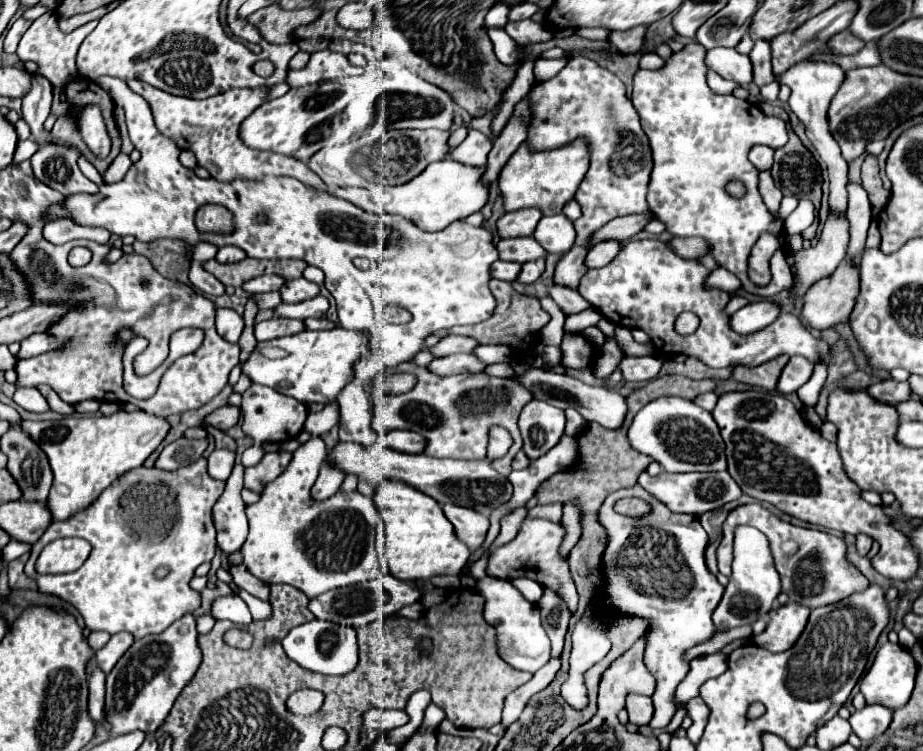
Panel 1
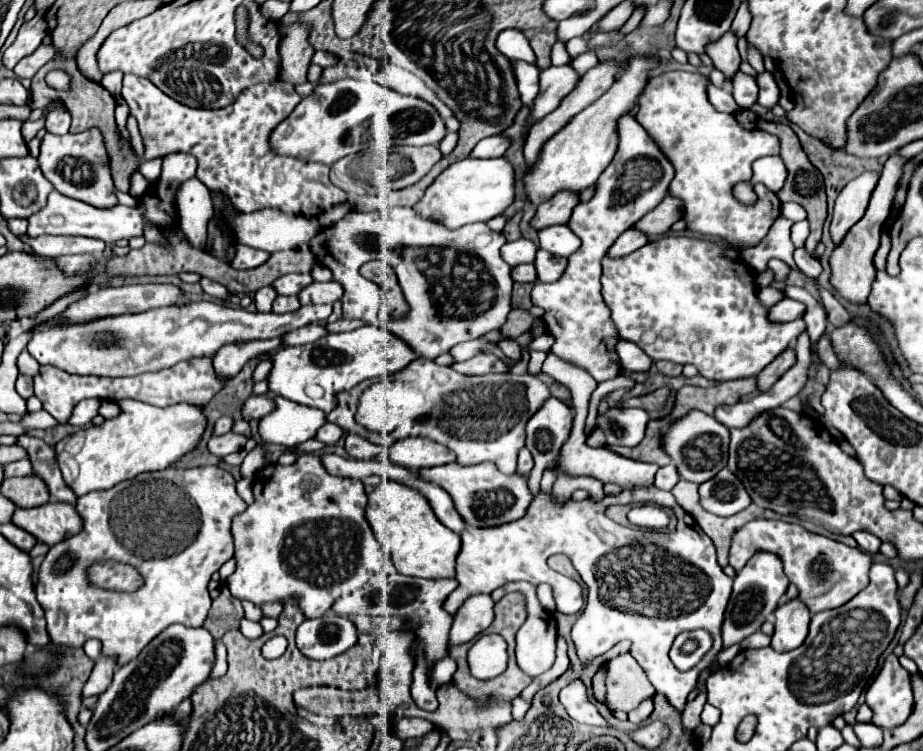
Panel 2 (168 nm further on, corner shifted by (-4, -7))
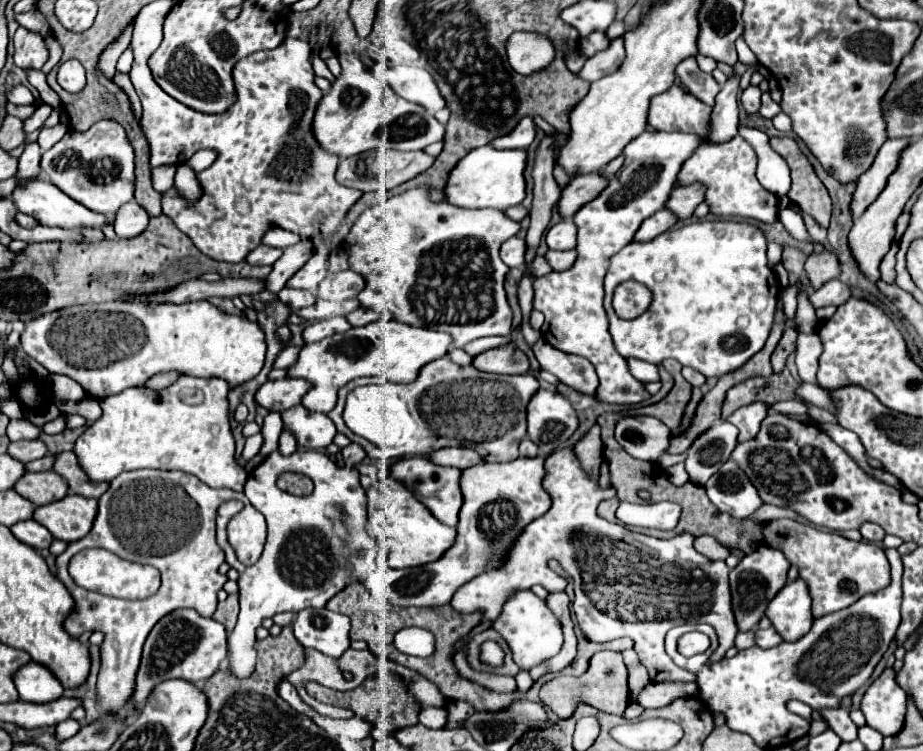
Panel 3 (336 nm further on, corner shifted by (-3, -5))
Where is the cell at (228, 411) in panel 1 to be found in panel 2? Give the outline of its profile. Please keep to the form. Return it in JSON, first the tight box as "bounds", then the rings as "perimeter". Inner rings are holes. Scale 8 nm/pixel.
{"bounds":[242,391,276,419],"perimeter":[[[272,391],[264,393],[264,395],[252,395],[244,407],[242,407],[242,413],[244,413],[244,419],[262,419],[264,415],[268,415],[270,411],[274,411],[276,403],[274,403],[276,395]]]}

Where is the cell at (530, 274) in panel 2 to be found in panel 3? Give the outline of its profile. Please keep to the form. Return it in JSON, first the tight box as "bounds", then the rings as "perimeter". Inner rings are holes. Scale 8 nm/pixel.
{"bounds":[527,255,551,277],"perimeter":[[[537,255],[527,269],[529,269],[529,273],[531,273],[533,277],[541,277],[541,275],[547,275],[547,273],[551,271],[551,269],[549,269],[549,263],[545,261],[543,255]]]}

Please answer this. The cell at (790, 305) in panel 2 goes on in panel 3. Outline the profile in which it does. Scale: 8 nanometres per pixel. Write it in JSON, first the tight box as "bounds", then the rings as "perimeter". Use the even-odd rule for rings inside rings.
{"bounds":[809,279,851,309],"perimeter":[[[833,279],[833,281],[825,283],[821,289],[817,289],[809,297],[809,301],[815,309],[819,309],[819,307],[825,307],[825,305],[835,305],[837,307],[837,305],[845,303],[849,297],[851,297],[849,287],[845,287],[839,279]]]}

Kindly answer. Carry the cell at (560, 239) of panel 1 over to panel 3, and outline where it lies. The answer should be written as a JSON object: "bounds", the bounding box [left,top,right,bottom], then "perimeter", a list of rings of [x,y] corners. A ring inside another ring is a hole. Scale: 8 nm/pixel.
{"bounds":[545,221,577,251],"perimeter":[[[559,221],[555,225],[551,225],[545,233],[545,241],[549,249],[557,249],[557,251],[567,251],[567,249],[575,249],[577,245],[577,237],[575,237],[577,229],[573,221]]]}

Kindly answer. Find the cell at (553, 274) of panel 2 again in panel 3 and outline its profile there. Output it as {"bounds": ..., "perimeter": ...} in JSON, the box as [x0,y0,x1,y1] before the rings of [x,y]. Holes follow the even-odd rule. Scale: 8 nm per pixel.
{"bounds":[545,251,575,271],"perimeter":[[[547,251],[545,253],[547,263],[553,267],[553,271],[567,271],[575,261],[575,251]]]}

